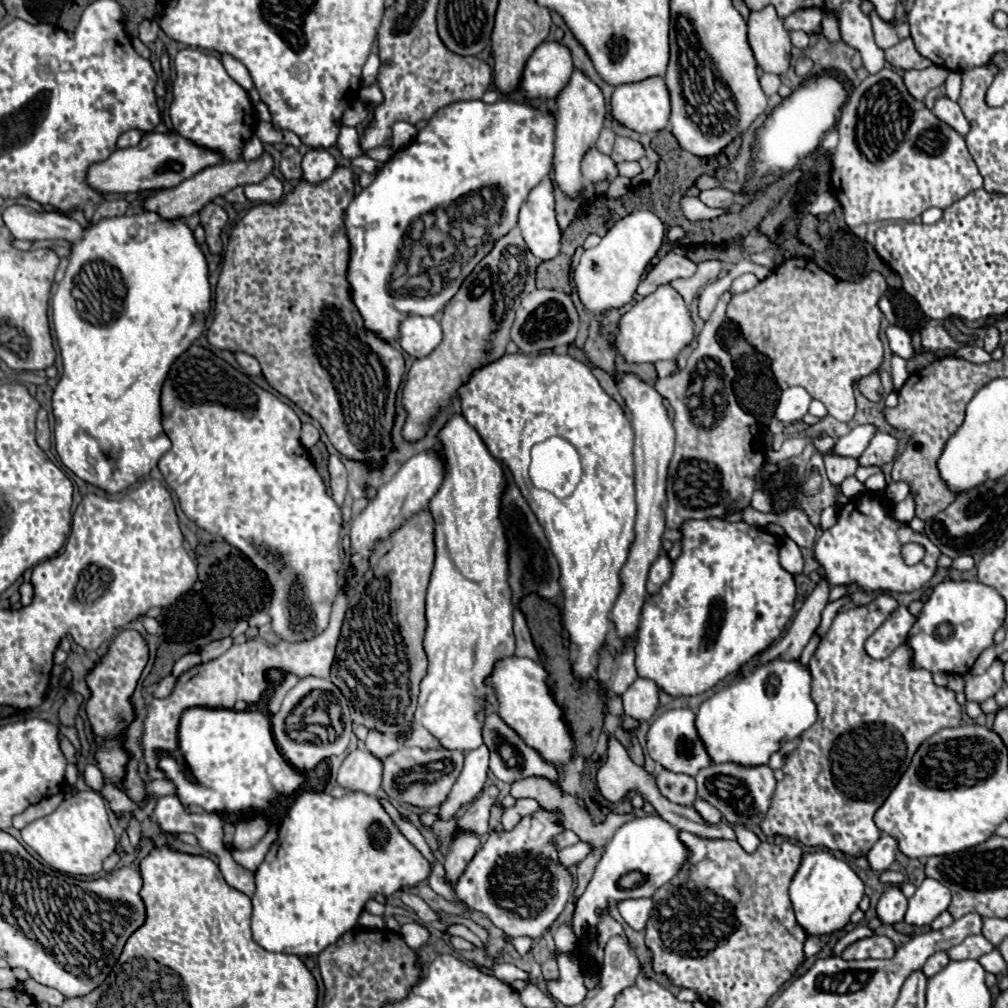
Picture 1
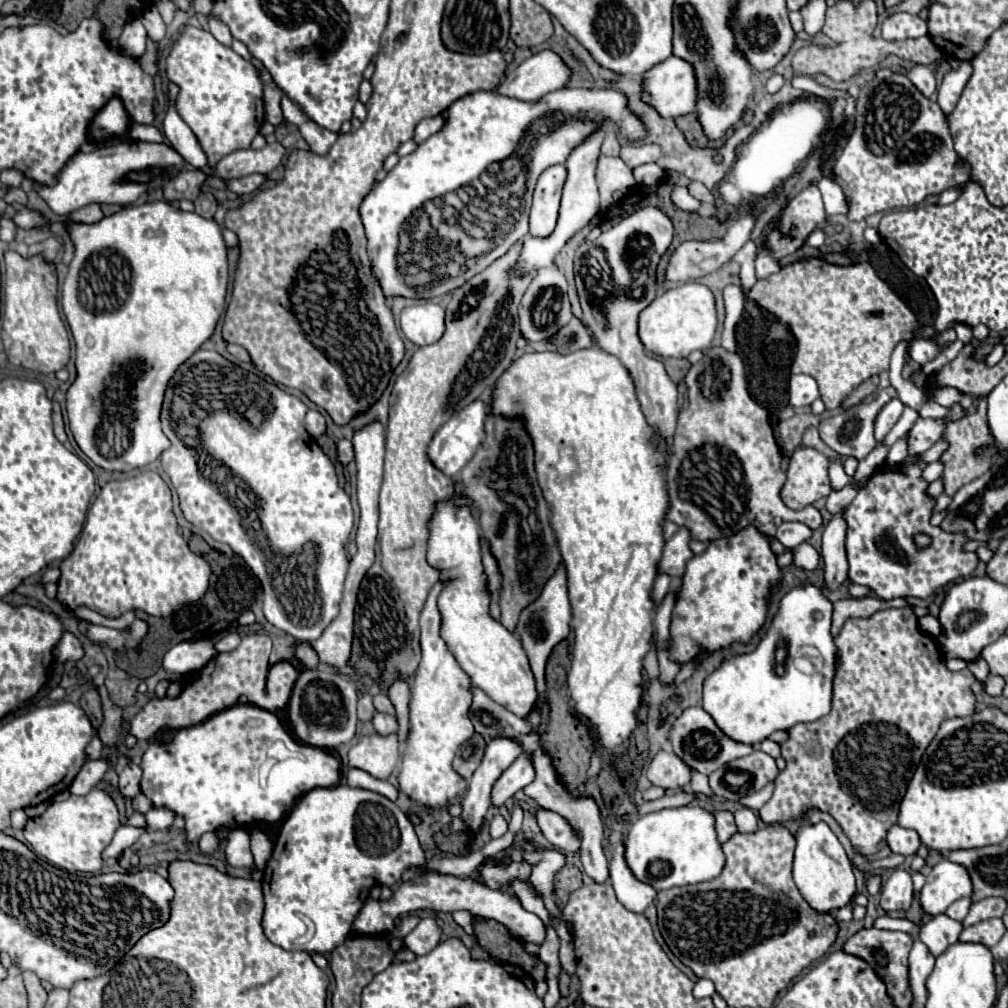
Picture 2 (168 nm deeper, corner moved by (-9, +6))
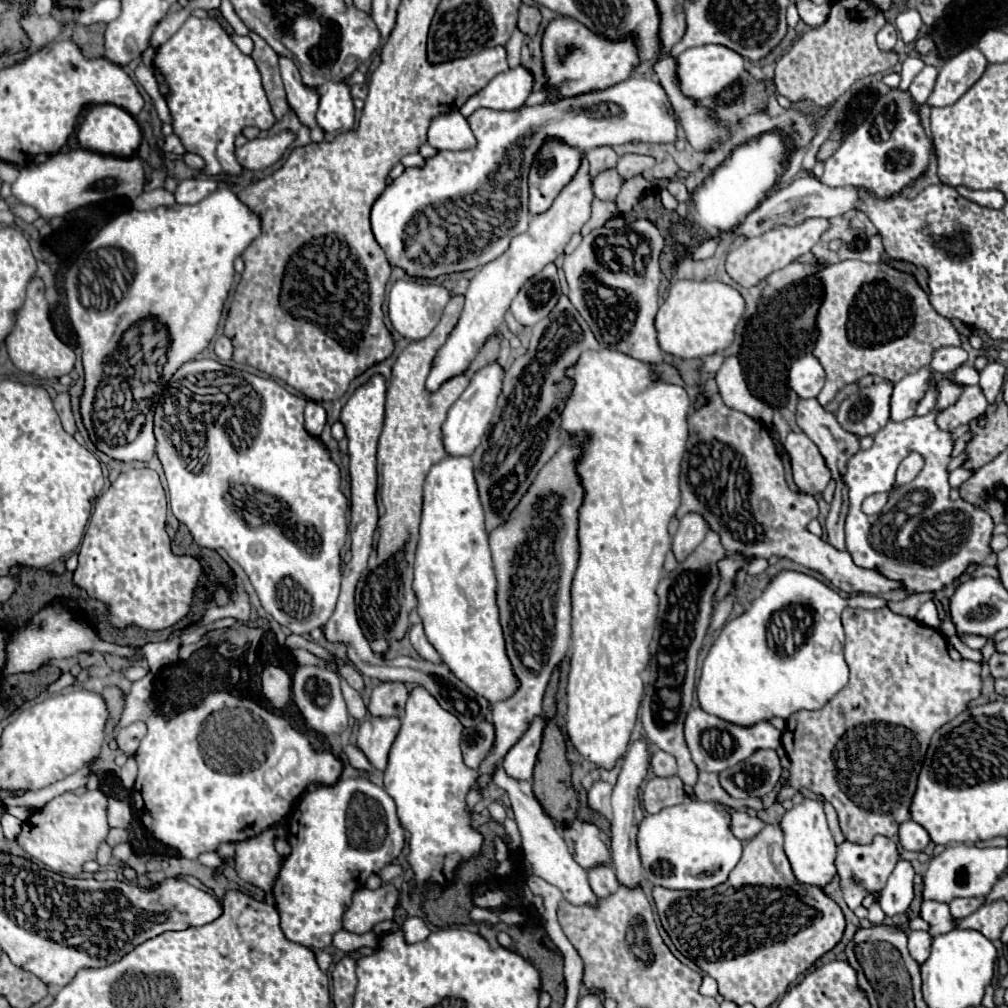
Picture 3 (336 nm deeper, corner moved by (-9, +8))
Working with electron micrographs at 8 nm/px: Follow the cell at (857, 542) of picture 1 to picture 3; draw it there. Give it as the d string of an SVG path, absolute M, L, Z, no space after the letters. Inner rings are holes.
M949 379L937 383L939 401L937 409L925 417L911 417L905 421L889 421L873 439L873 447L859 451L847 463L847 475L843 481L849 487L849 515L845 519L847 551L859 567L881 571L887 579L899 581L907 595L943 591L959 581L971 563L983 565L991 553L989 541L993 531L991 517L965 503L963 499L949 499L947 463L951 459L951 433L941 431L935 425L935 415L953 405L963 387L953 385ZM907 453L919 453L925 459L921 473L905 487L897 489L887 501L881 513L865 515L861 501L873 493L889 491L895 481L895 471Z

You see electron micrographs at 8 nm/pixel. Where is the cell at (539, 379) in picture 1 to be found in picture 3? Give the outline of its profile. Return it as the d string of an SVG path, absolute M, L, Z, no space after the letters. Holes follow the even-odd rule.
M599 349L599 351L583 351L581 359L573 367L565 369L565 377L573 381L571 393L563 399L565 407L561 411L561 431L565 433L565 439L571 439L579 433L585 433L587 437L581 441L581 457L575 463L575 471L579 477L579 483L585 491L581 511L579 511L579 565L573 577L573 587L571 587L571 599L573 599L573 643L571 643L571 669L569 669L569 683L567 683L567 735L575 749L589 761L593 761L599 767L611 769L615 761L625 755L631 731L637 721L637 711L639 703L643 699L643 673L649 665L651 653L649 653L649 643L653 639L653 629L657 621L657 583L663 575L663 561L665 555L671 549L671 537L667 531L669 519L675 515L679 507L679 471L681 471L681 459L685 453L685 443L687 443L687 411L689 411L689 397L683 387L671 385L667 381L653 383L649 377L649 367L621 351L611 351L611 349Z

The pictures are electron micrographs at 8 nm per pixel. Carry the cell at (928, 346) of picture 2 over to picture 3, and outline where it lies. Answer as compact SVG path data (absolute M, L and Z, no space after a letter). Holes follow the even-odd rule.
M941 347L933 353L929 367L939 373L949 373L961 367L965 361L967 361L967 353L961 347Z

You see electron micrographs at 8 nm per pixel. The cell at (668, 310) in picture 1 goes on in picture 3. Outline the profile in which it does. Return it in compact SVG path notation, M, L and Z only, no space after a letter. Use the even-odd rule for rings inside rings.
M677 281L671 285L663 305L655 315L659 347L675 357L693 359L719 353L733 341L733 331L743 315L743 297L719 281Z

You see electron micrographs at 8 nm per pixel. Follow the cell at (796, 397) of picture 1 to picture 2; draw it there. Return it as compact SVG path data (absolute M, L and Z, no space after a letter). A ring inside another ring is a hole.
M805 373L791 375L791 381L789 381L789 403L793 407L811 405L817 397L819 397L817 381L811 375L805 375Z

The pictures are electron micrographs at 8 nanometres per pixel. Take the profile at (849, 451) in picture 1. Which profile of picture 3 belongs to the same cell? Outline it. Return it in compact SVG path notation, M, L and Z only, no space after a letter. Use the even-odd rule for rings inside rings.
M929 367L919 369L917 373L911 373L897 381L893 385L893 395L891 395L891 421L901 421L909 419L915 413L917 403L933 383Z

